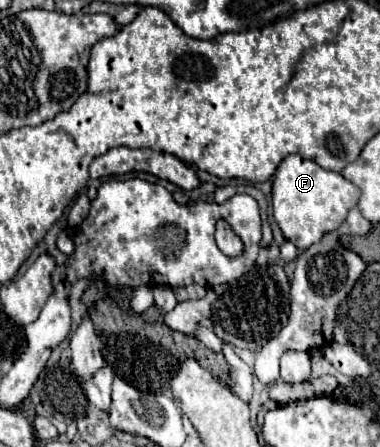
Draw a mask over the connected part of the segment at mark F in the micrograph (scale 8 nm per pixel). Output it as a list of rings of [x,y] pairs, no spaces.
[[[289,155],[281,161],[273,177],[273,217],[285,239],[305,251],[313,243],[321,241],[325,233],[339,229],[339,225],[347,219],[349,209],[357,205],[359,195],[359,187],[347,181],[341,173],[327,171],[315,161],[307,161],[299,155]]]

